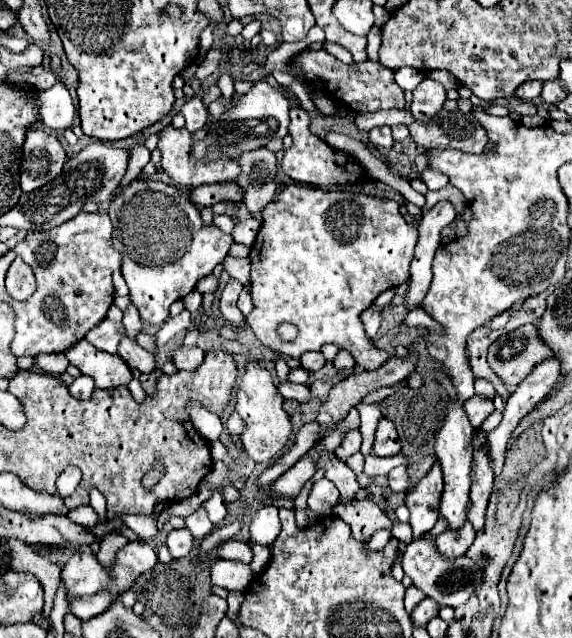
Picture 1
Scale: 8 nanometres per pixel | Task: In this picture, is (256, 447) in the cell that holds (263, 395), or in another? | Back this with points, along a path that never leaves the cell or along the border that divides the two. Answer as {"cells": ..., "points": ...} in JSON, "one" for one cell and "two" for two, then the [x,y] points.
{"cells":"one","points":[[263,421]]}

